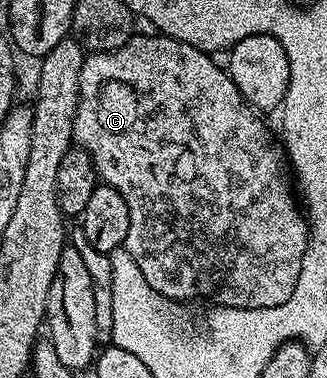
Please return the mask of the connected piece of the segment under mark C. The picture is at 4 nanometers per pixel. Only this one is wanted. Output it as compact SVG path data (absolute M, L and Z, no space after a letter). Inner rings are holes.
M160 32L148 33L134 33L127 44L114 50L93 52L86 57L81 69L81 98L77 102L77 115L73 118L73 141L91 156L98 179L104 185L115 188L115 192L127 200L131 224L127 228L123 248L131 260L139 264L139 272L143 272L143 280L151 289L178 304L190 304L201 297L214 298L212 301L216 305L227 308L275 308L275 304L283 304L283 300L289 299L291 292L295 292L295 284L299 284L299 268L303 268L303 256L311 237L306 215L297 211L297 202L293 199L294 187L291 185L286 155L278 143L277 146L273 143L261 119L264 117L245 101L239 88L235 88L228 69L222 63L220 66L212 53Z

